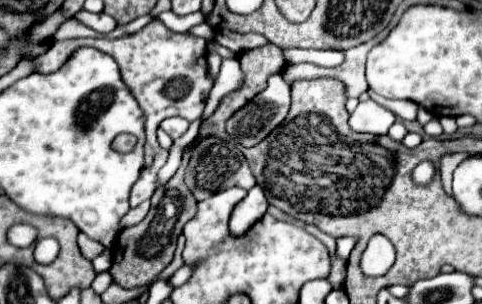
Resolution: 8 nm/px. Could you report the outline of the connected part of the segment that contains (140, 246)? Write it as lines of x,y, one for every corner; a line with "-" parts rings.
186,148
182,156
182,166
178,168
178,172
154,192
152,208
148,216
140,224
124,228
120,232
114,248
112,280
122,288
136,288
136,286
148,284
154,276
160,274
160,270
164,270
172,262
176,240
182,234
184,224
196,214
196,198
184,184
184,170
188,166
188,160
190,160
190,148

